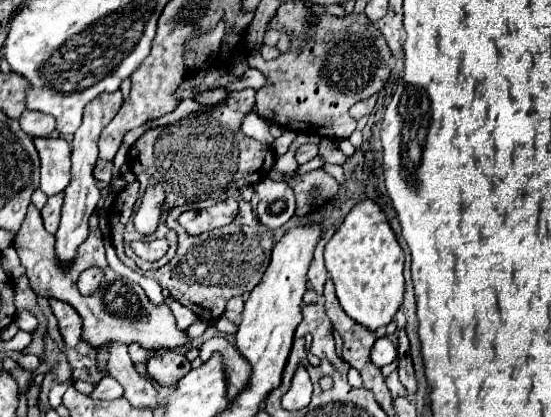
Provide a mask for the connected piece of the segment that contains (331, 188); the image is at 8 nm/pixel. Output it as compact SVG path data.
M316 169L304 175L292 175L288 177L288 183L296 195L296 215L298 217L318 211L318 207L334 199L340 189L340 183L332 175L328 175L324 169Z

